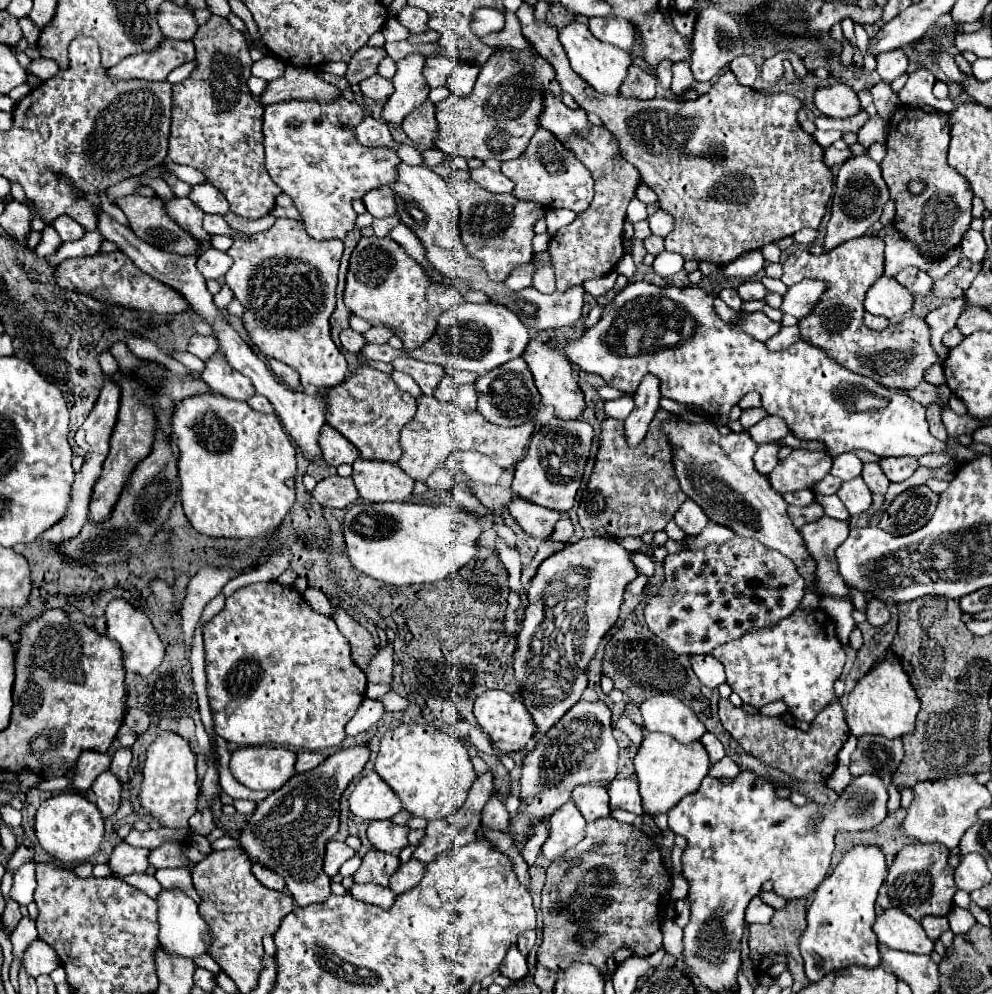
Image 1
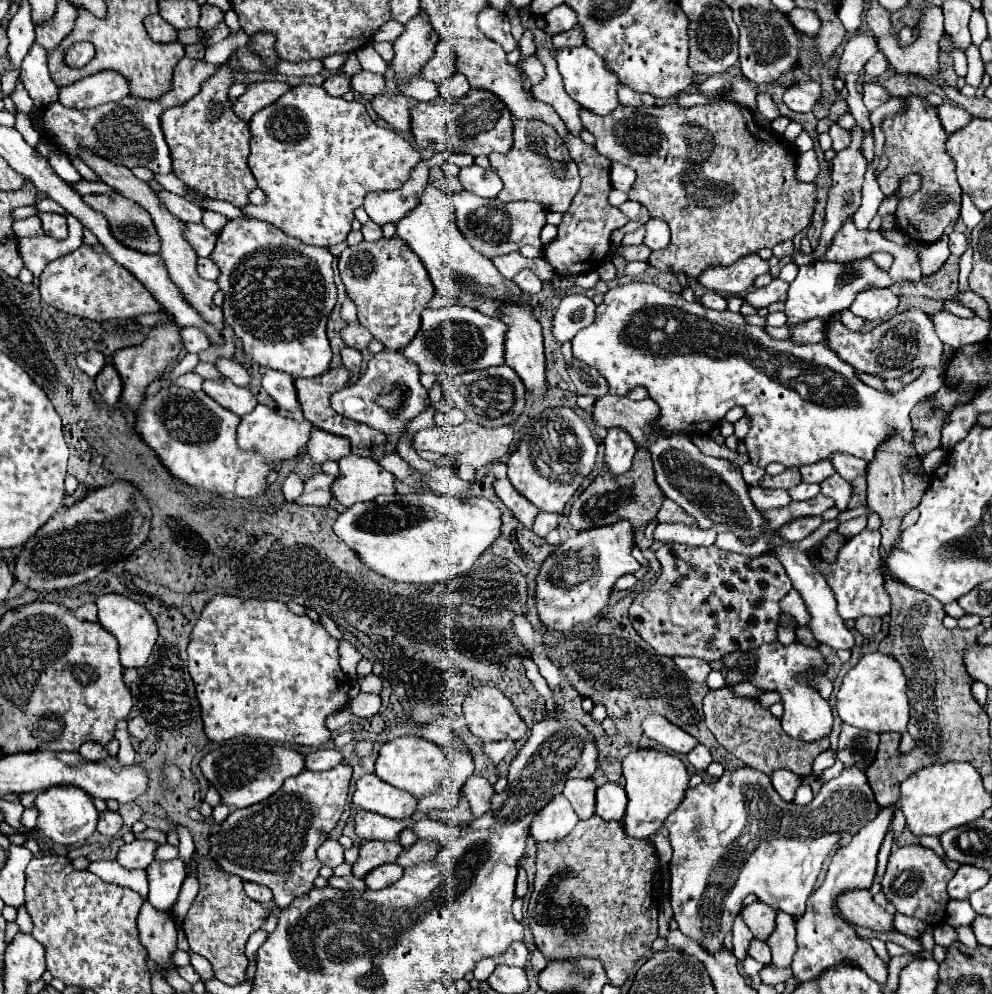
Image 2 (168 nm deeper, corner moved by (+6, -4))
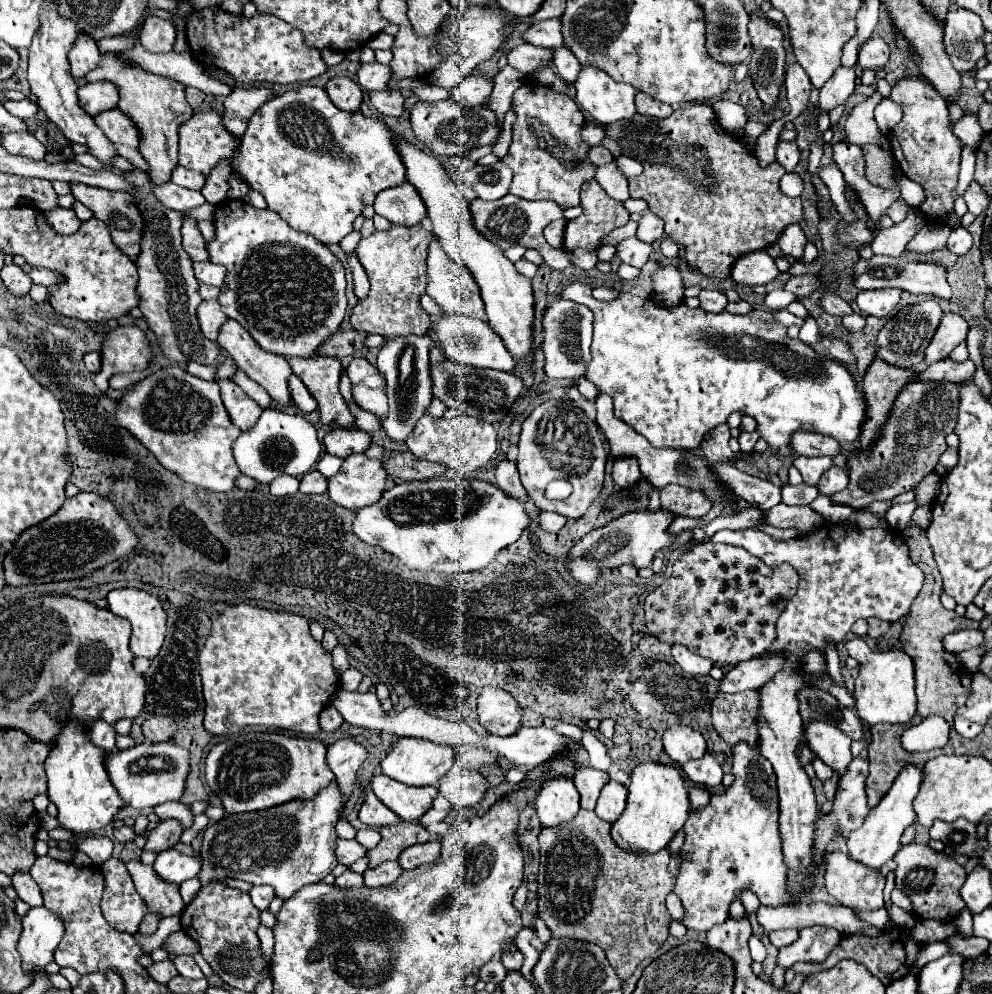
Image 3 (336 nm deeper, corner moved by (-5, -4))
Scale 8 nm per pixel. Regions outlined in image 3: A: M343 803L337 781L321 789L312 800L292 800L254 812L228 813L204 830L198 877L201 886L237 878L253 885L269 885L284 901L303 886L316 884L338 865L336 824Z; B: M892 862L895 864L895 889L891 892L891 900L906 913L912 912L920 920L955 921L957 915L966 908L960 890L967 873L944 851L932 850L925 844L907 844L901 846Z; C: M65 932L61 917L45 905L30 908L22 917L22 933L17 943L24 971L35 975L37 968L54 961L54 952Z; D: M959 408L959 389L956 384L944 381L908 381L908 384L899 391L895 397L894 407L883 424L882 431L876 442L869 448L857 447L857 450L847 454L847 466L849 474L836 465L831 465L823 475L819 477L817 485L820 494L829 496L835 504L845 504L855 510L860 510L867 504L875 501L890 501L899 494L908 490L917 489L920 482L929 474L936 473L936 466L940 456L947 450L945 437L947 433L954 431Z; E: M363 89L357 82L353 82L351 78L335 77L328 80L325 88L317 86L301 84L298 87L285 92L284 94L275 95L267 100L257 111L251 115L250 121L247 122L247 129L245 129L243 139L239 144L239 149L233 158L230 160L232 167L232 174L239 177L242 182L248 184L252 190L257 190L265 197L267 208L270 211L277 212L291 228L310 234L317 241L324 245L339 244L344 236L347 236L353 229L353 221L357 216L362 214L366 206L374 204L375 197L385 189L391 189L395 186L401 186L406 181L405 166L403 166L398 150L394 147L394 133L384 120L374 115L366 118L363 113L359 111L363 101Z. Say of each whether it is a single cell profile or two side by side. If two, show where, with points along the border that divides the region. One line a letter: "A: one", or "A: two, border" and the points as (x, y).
A: one
B: two, border (895, 887), (900, 889), (909, 898), (912, 911)
C: one
D: two, border (848, 474), (847, 485), (830, 497)
E: two, border (324, 88), (329, 99), (337, 107), (351, 113), (358, 111)

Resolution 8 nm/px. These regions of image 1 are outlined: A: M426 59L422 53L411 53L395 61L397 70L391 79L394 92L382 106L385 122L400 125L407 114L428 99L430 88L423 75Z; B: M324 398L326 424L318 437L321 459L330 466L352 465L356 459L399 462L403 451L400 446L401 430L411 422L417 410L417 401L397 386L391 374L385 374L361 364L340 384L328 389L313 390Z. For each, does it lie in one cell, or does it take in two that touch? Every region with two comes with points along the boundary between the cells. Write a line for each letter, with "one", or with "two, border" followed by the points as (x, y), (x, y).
A: one
B: two, border (326, 424), (328, 423), (337, 429), (358, 451), (359, 456)

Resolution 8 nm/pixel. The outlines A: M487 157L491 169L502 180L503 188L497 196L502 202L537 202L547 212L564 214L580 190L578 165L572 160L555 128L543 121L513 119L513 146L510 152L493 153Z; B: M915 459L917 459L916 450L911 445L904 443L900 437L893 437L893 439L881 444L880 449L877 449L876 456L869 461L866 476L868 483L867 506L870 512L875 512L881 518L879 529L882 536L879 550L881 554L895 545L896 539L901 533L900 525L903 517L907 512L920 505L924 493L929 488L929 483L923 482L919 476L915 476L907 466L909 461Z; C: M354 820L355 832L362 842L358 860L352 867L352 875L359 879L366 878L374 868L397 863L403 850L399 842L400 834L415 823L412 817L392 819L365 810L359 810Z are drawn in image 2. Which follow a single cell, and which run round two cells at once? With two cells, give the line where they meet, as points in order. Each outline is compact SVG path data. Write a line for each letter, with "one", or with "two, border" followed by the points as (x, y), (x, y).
A: one
B: one
C: two, border (362, 841), (371, 839), (398, 841)

